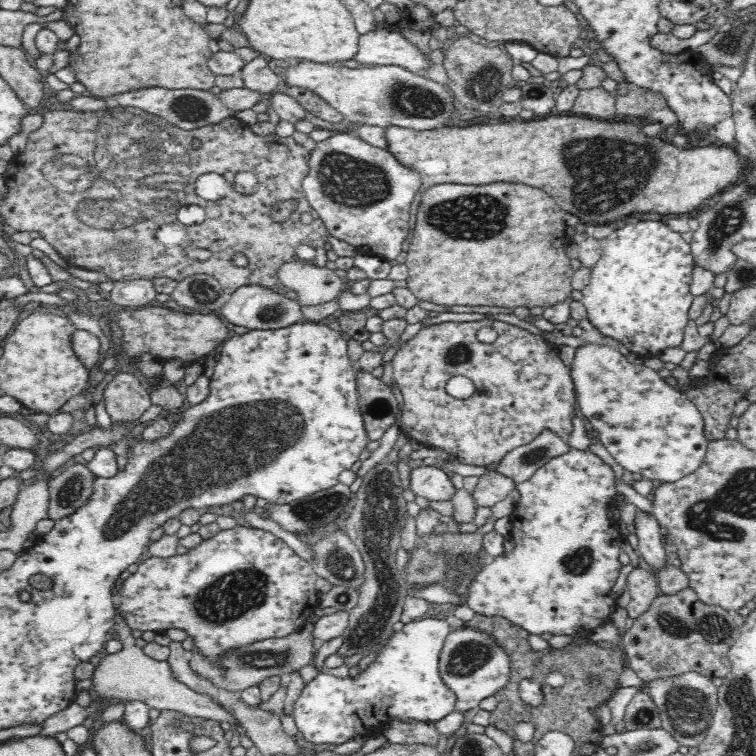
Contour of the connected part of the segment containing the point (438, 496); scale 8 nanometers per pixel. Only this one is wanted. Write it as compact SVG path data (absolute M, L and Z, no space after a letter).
M420 466L410 473L409 489L428 501L452 501L456 489L448 474L436 466Z

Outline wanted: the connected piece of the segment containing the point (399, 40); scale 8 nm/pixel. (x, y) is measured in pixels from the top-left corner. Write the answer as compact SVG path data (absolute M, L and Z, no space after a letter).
M379 27L376 31L361 34L358 48L354 59L364 66L395 64L420 74L423 70L428 71L430 65L429 55L422 55L422 51L397 30Z

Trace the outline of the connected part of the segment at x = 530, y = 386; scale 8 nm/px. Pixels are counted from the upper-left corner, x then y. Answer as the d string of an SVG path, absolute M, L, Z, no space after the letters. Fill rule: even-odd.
M482 319L474 322L443 322L442 324L428 325L420 329L416 335L401 345L391 359L391 364L393 365L393 380L397 383L404 402L400 424L401 431L408 437L415 438L416 441L424 446L432 446L446 451L448 454L451 454L452 459L457 460L459 463L486 467L492 463L498 463L512 450L533 442L542 432L550 431L558 437L565 438L574 430L573 419L579 411L574 399L574 385L571 381L570 367L560 359L557 346L546 341L542 335L533 334L524 328L493 319ZM482 326L491 326L496 330L498 336L492 344L482 344L476 338L476 332ZM452 376L466 376L466 378L470 378L474 382L474 386L476 386L474 396L470 396L466 400L456 400L456 398L450 396L446 392L445 386Z

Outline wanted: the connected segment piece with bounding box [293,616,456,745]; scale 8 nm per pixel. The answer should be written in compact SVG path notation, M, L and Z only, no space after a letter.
M424 617L417 619L416 621L405 624L400 631L394 632L388 639L388 643L381 649L374 662L370 663L367 669L358 673L355 677L339 678L331 675L328 671L319 673L312 681L305 684L305 687L300 692L300 697L295 701L293 705L293 715L298 730L302 732L304 740L308 742L314 742L314 744L344 744L350 739L364 736L374 736L376 734L382 734L382 730L386 725L389 725L390 721L424 721L435 723L438 720L442 720L448 713L454 711L456 706L456 694L445 685L442 681L442 677L439 673L439 656L444 646L446 637L453 632L453 628L446 623L444 619L436 619L434 617Z

